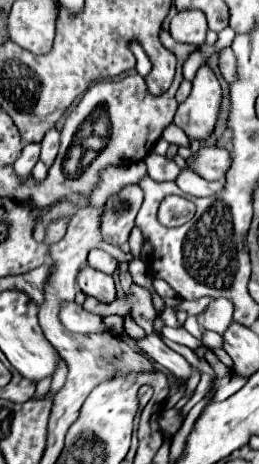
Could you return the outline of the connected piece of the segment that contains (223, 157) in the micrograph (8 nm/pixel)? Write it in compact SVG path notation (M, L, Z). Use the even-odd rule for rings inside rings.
M201 146L187 158L187 166L205 180L221 180L229 168L229 152L219 146Z

